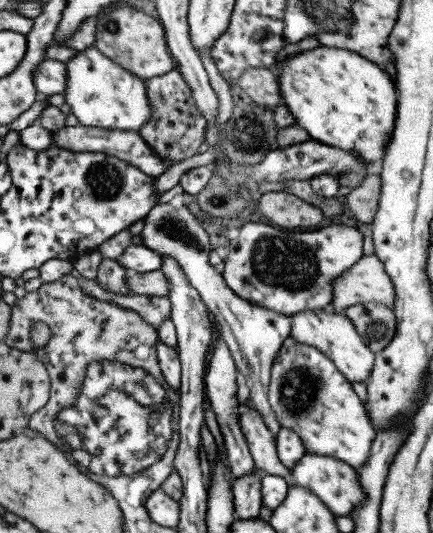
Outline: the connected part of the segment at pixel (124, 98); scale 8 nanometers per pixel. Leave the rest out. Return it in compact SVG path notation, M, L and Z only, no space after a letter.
M96 47L78 51L65 63L65 70L66 85L63 95L79 125L139 133L141 126L150 119L143 80L115 64Z

